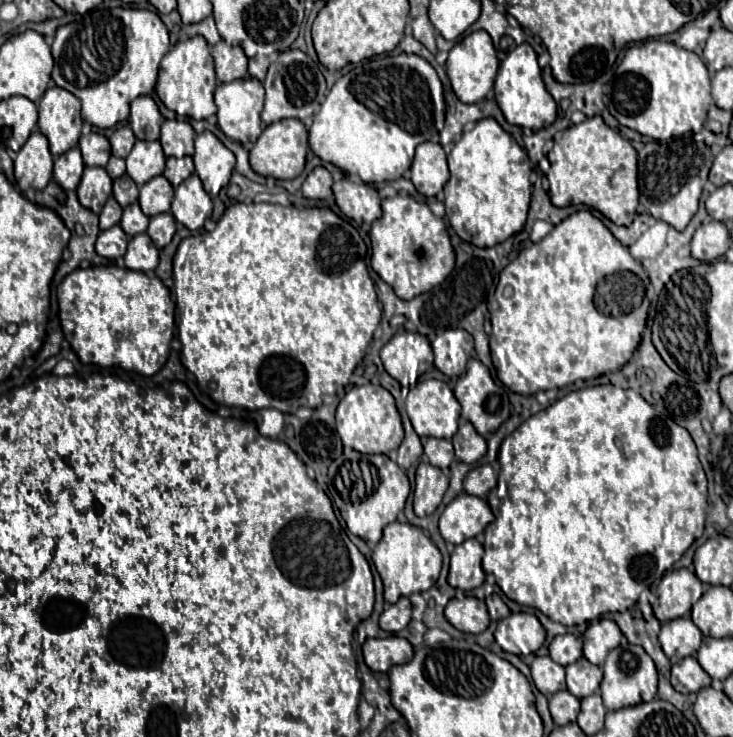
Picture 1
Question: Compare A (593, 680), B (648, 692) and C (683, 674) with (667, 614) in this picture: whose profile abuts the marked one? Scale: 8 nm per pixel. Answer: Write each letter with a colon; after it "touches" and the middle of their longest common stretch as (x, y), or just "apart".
A: apart
B: apart
C: apart

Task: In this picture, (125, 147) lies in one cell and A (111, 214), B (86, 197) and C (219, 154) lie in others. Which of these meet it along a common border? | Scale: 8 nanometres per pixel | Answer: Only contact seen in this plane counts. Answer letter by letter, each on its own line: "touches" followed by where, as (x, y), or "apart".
A: apart
B: apart
C: apart

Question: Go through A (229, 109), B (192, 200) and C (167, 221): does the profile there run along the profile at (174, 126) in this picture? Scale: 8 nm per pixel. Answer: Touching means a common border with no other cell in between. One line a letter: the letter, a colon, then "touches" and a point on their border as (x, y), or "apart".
A: apart
B: apart
C: apart

